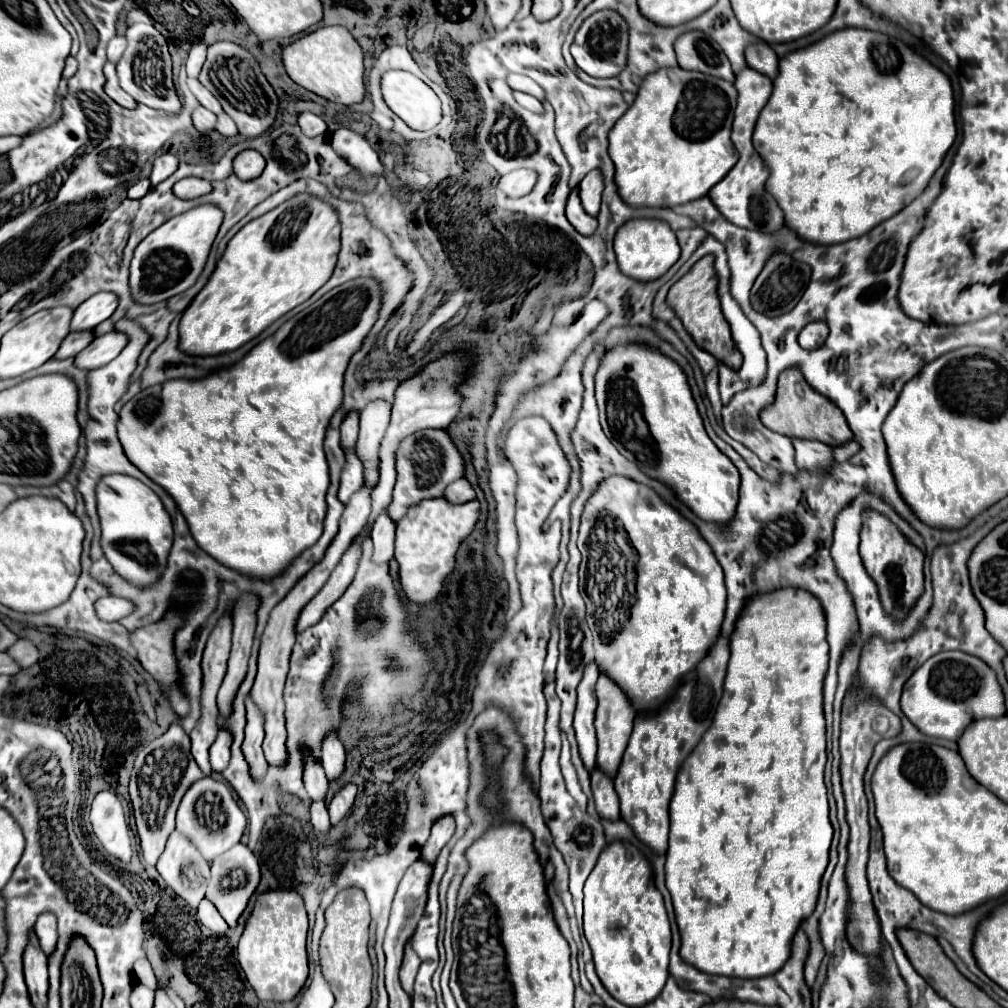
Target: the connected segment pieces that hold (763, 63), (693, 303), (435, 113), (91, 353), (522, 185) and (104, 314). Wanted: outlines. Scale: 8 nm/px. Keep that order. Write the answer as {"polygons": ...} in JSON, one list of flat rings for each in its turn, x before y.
{"polygons":[[[759,39,757,43,749,45,745,49,745,57,747,57,749,67,757,69,759,73,765,73,767,77,777,77,777,73,779,73,779,57,765,41]],[[705,255,703,259,699,259,685,273,685,277,681,277,669,289,667,303,675,309,675,313,683,321,685,329,693,335,693,339,699,343,699,347,703,347,709,353,717,355,729,367,739,369,739,365,741,365,741,353,739,353,735,341,731,339,731,327,729,327,727,319,721,313,721,301,719,301,719,295,717,295,717,273,715,273,713,265,715,265,715,257,713,255]],[[387,71,381,89,391,111,417,131,433,129,443,117,437,93,409,71]],[[111,331,107,335,99,335,79,357,75,357,75,365,79,369,97,369,113,361,127,345,127,335,119,331]],[[517,169,517,171,511,171,511,173,503,175,501,181,499,181,501,189,509,197,527,195,529,191,533,191,535,183,537,183,537,173,533,169]],[[97,293,93,297,89,297,87,301,83,301,73,315,71,321,71,331,79,331,79,329,95,329,101,321,109,319,115,309,117,309,117,295,115,293]]]}

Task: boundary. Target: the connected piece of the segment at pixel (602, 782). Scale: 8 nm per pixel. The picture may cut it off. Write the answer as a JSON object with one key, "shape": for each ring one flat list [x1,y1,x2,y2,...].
{"shape":[[599,767,591,771,591,787,593,787,593,797,597,805,597,813,605,819,619,819,619,797,613,789,613,779,603,773]]}

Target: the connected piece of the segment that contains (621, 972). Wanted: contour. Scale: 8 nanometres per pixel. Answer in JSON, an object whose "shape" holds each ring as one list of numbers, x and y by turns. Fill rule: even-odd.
{"shape":[[627,841,607,843,597,859,597,865,593,867,591,875,585,881,583,893,584,936,591,945,597,975,607,987,607,991,617,1001,623,1001,625,1005,631,1005,631,1007,639,1007,655,999,667,981,671,929,669,929,669,919,667,919,667,911,663,905,663,897,659,889,655,887,651,863,645,859,645,855,635,845]]}

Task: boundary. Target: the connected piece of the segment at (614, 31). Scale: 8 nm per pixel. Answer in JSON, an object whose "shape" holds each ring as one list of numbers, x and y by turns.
{"shape":[[603,9,583,21,571,45,571,55,585,73,593,77,611,77,619,75,627,65,627,43,629,43,629,25,625,17,615,9]]}

